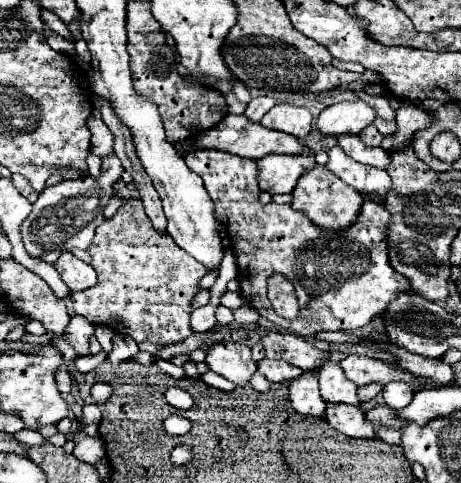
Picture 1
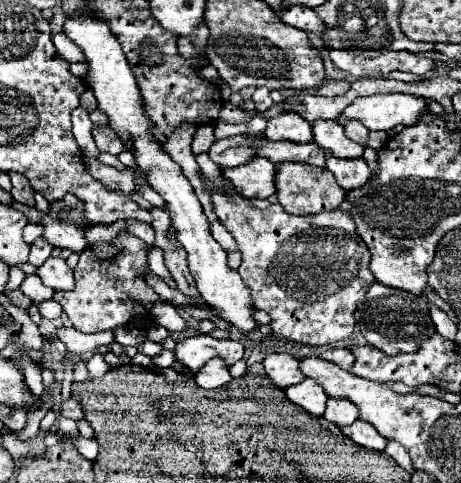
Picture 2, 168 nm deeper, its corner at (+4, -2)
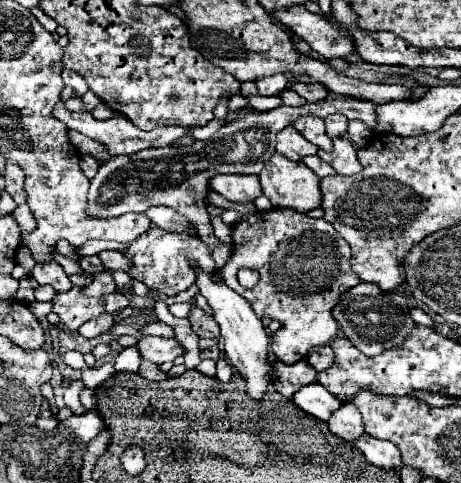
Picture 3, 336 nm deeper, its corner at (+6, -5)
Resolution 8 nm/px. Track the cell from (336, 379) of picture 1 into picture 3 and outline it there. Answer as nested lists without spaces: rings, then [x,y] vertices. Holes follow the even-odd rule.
[[[343,404],[327,422],[329,432],[339,436],[345,442],[357,440],[365,430],[363,430],[363,420],[361,412],[353,404]]]

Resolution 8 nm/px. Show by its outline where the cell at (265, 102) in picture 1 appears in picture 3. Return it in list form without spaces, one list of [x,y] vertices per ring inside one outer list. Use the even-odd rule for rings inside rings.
[[[273,74],[269,78],[259,78],[257,82],[257,90],[261,96],[273,96],[283,92],[283,88],[287,86],[287,76],[285,74]]]

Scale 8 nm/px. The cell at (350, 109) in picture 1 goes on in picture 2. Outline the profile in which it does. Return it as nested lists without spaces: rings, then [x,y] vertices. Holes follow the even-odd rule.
[[[391,93],[391,95],[373,95],[357,97],[335,123],[343,125],[347,119],[361,121],[369,131],[389,131],[395,125],[415,125],[417,117],[427,111],[427,103],[415,95]]]

